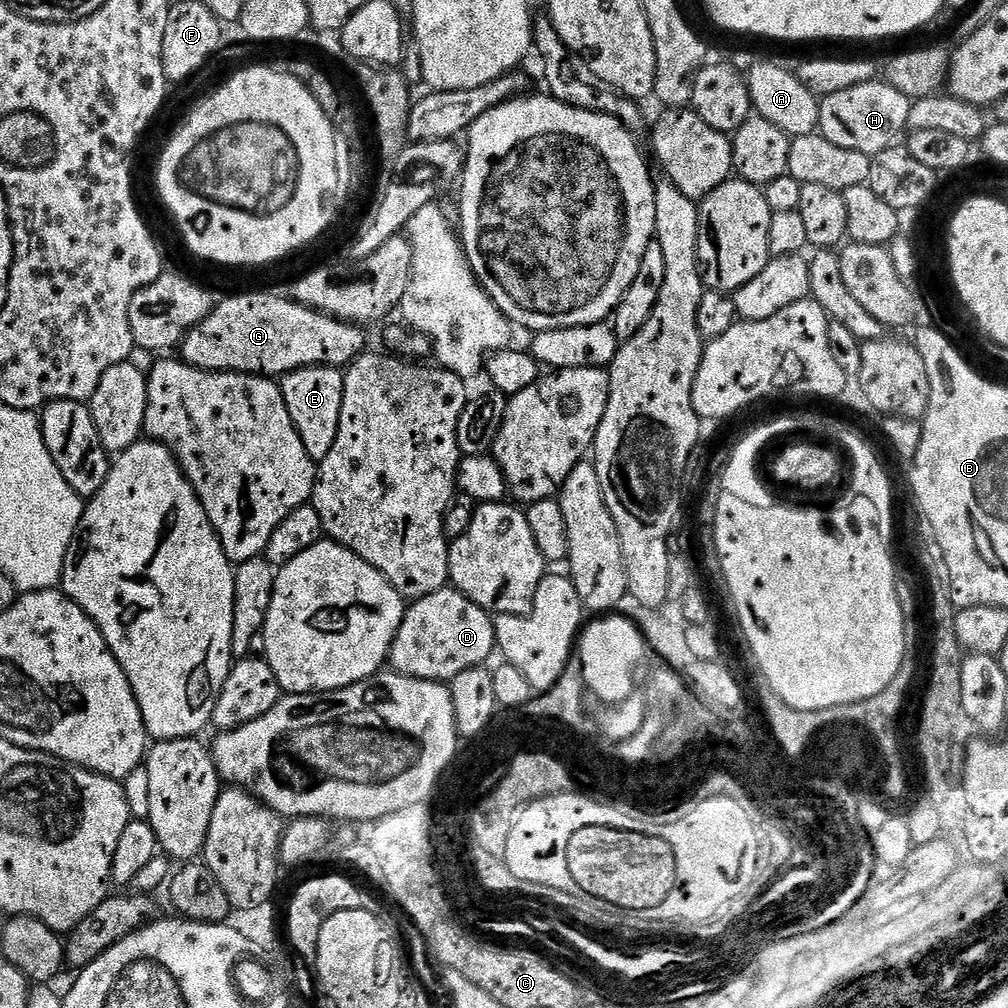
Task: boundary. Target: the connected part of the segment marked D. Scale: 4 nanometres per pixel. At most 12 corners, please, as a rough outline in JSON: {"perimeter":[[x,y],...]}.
{"perimeter":[[446,586],[407,605],[401,676],[450,682],[487,665],[493,617]]}

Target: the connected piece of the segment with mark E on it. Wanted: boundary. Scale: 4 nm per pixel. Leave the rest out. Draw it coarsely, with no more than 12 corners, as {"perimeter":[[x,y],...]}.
{"perimeter":[[299,368],[279,386],[314,462],[338,438],[344,372]]}

